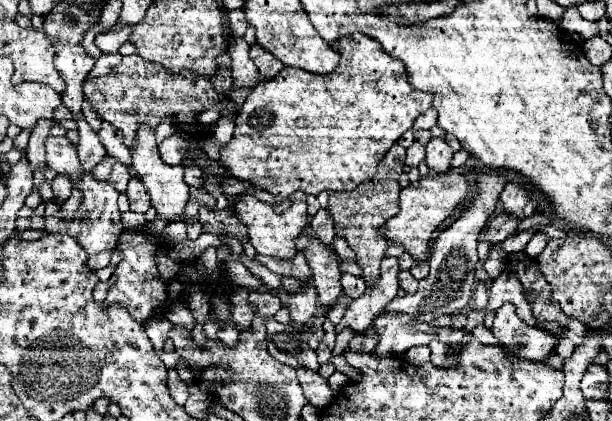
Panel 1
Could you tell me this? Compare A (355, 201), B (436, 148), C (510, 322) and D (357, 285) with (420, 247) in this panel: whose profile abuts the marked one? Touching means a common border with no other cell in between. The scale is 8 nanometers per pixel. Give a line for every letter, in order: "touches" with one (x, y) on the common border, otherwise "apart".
A: touches (389, 217)
B: touches (441, 173)
C: apart
D: apart

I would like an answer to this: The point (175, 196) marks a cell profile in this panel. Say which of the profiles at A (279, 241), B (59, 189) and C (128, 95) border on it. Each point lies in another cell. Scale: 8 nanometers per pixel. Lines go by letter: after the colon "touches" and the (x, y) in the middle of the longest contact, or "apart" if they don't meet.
A: apart
B: apart
C: touches (138, 129)

